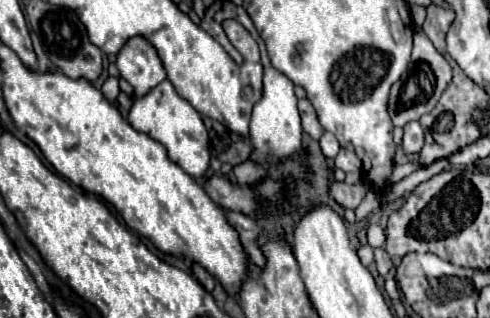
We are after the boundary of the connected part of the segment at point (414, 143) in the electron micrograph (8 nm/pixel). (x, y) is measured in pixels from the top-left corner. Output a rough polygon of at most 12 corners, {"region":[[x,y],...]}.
{"region":[[409,122],[403,134],[403,150],[407,154],[423,148],[423,128]]}

